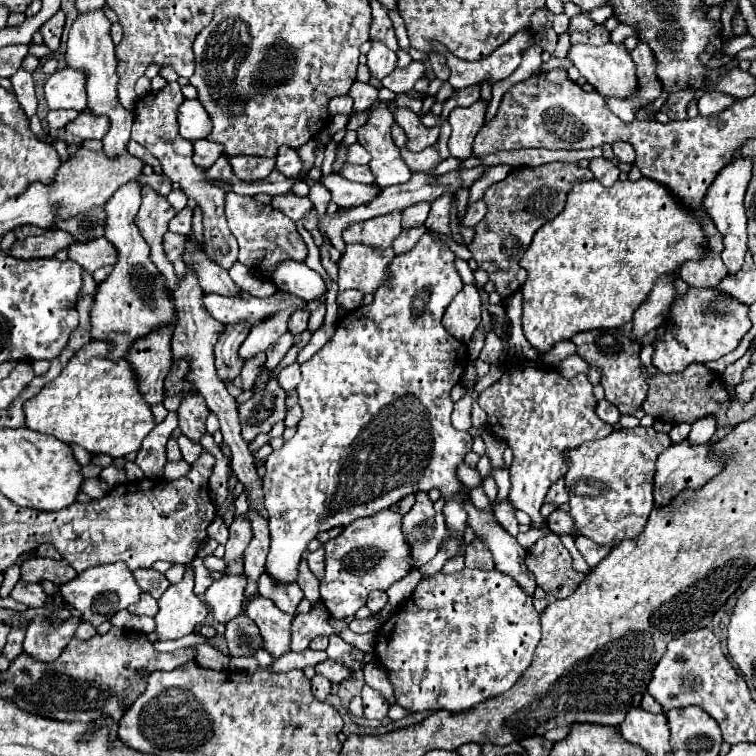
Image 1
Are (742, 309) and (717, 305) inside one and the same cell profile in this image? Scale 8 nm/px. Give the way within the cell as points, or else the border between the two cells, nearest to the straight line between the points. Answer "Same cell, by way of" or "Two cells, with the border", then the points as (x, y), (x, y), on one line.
Same cell, by way of (730, 308)

